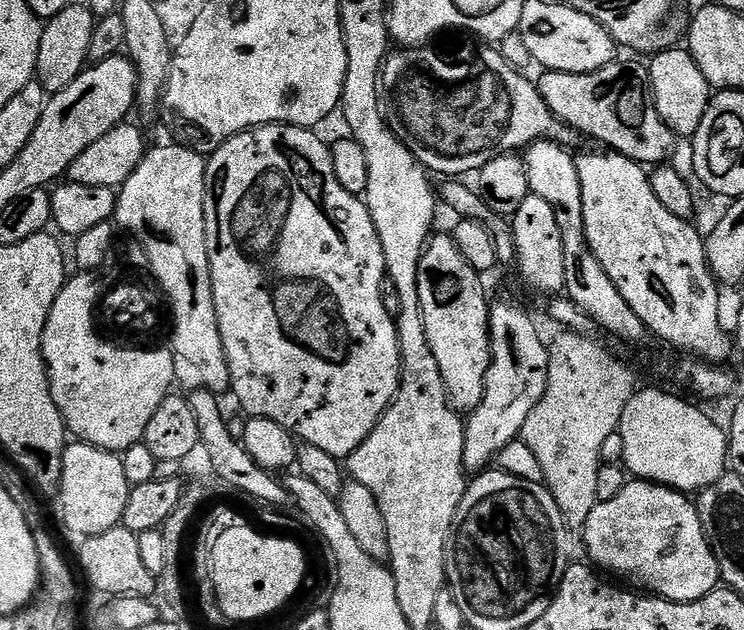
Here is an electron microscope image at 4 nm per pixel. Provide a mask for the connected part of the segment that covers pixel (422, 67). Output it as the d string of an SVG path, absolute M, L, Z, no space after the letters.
M468 44L465 48L457 50L453 56L443 56L440 52L435 52L432 46L408 46L403 50L396 50L385 59L384 67L380 73L380 86L382 89L382 104L386 109L386 119L392 133L395 134L406 147L414 153L417 160L424 165L429 173L441 172L444 178L460 178L463 172L479 173L482 166L486 166L486 162L490 162L496 156L511 153L513 150L527 149L528 145L536 140L555 137L558 129L558 121L556 116L546 106L546 102L542 98L539 87L535 83L532 84L520 72L515 72L508 65L508 60L500 52L495 52L488 44Z

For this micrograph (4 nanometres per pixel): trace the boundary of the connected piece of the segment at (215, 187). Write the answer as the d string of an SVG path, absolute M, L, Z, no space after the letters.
M262 124L259 128L249 128L243 132L239 132L236 136L229 136L223 141L224 144L216 153L213 154L212 160L207 161L206 172L210 179L206 184L206 195L204 198L204 217L206 218L206 250L208 251L208 265L210 266L210 278L212 279L212 297L214 298L214 310L218 318L218 330L222 334L222 346L226 350L226 362L230 370L231 395L236 395L236 400L242 407L248 411L249 417L261 416L262 418L270 418L274 422L278 422L278 426L282 426L287 432L295 434L303 443L310 446L318 446L318 450L326 450L326 454L337 458L346 458L354 450L358 450L358 446L362 446L362 442L374 430L374 426L380 420L380 416L387 410L391 404L396 391L400 385L400 347L398 346L398 334L396 333L396 322L393 313L388 313L388 308L384 305L384 284L386 288L386 258L382 254L382 242L378 238L378 230L376 223L370 218L368 208L364 205L363 199L359 195L346 191L342 186L342 182L338 182L336 171L334 170L334 162L332 161L332 148L324 145L322 141L316 137L315 131L307 128L293 128L290 124Z

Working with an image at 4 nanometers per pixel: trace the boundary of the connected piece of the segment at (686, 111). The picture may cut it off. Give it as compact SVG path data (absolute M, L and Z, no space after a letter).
M680 46L665 48L651 57L650 87L658 114L680 138L695 136L710 103L710 86L698 70L691 52Z

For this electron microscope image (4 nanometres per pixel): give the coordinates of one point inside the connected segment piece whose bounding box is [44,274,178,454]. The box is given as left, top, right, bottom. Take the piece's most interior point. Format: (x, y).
(106, 398)

